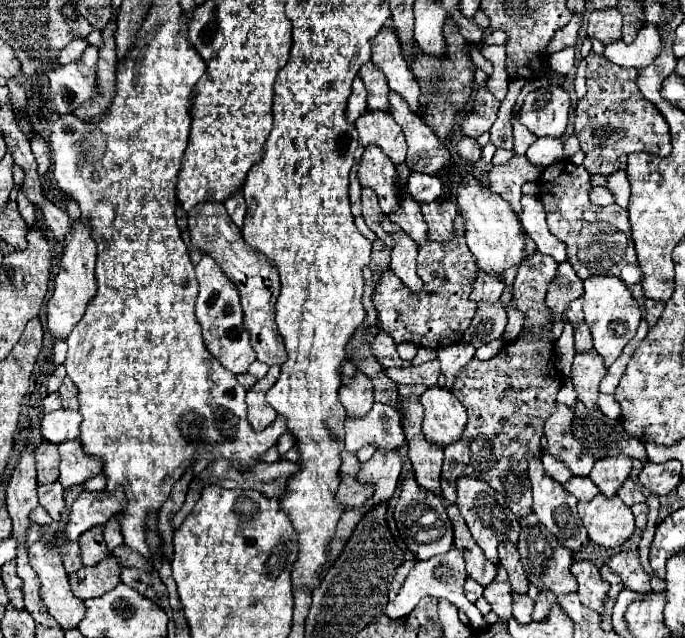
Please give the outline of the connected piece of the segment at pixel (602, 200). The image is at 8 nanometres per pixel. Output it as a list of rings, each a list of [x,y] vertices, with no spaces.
[[[595,187],[595,189],[591,189],[589,199],[591,199],[591,203],[597,205],[597,207],[607,207],[607,205],[615,203],[615,197],[613,197],[613,195],[609,193],[609,189],[605,189],[605,187]]]

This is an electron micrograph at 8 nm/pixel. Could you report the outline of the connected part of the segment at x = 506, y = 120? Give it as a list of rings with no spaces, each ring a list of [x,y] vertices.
[[[519,77],[519,79],[513,79],[509,83],[509,91],[507,91],[507,97],[505,101],[501,103],[501,109],[499,109],[499,115],[497,115],[497,121],[493,123],[491,127],[491,141],[497,145],[497,147],[503,147],[503,149],[513,149],[513,131],[511,131],[511,113],[513,113],[513,107],[515,107],[515,101],[517,101],[517,95],[521,93],[523,85],[527,83],[527,79]]]

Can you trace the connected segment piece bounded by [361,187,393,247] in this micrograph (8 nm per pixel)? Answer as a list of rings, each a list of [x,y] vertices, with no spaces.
[[[363,189],[361,191],[361,217],[365,219],[365,223],[367,223],[367,227],[385,243],[385,245],[393,245],[393,239],[389,237],[389,233],[385,233],[383,231],[383,227],[379,225],[379,219],[383,217],[383,211],[379,209],[379,203],[377,203],[377,195],[375,195],[375,191],[371,191],[371,189]]]

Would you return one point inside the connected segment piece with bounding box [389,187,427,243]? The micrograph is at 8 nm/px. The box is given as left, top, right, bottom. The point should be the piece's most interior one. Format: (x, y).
(409, 216)

